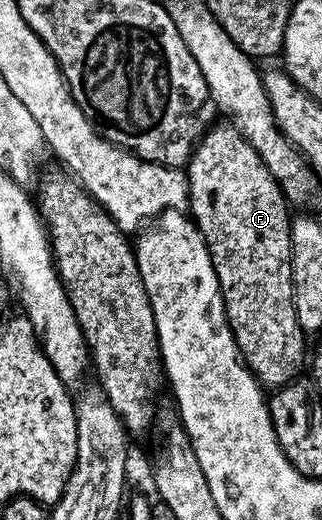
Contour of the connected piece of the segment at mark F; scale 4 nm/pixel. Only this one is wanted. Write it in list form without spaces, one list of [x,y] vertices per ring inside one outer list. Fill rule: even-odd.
[[[231,124],[216,126],[205,133],[196,143],[186,167],[188,176],[187,209],[196,227],[204,237],[214,272],[220,281],[220,291],[224,297],[224,311],[228,317],[228,327],[240,349],[244,365],[261,387],[279,388],[288,385],[301,373],[300,365],[305,365],[304,338],[306,332],[298,324],[292,295],[292,223],[289,203],[283,190],[270,176],[262,156],[250,148],[239,130]]]

